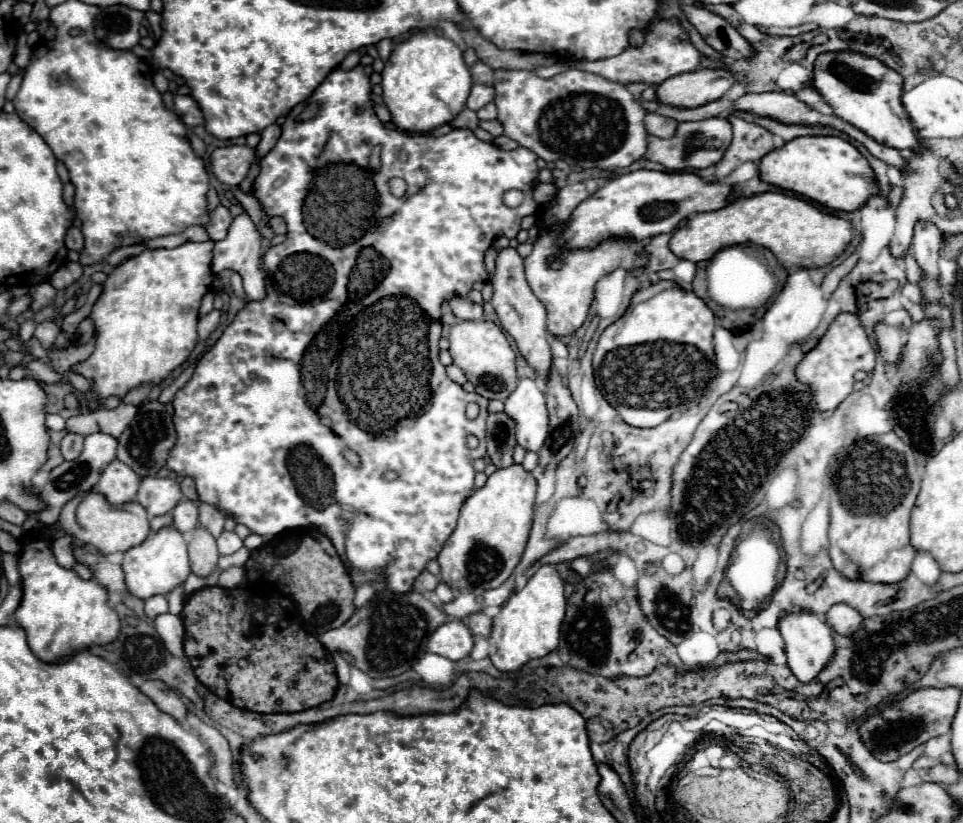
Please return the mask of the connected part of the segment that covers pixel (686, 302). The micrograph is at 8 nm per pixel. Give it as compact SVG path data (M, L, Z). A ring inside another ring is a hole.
M659 282L647 290L641 290L617 322L607 326L599 338L593 354L595 382L605 400L621 414L621 418L639 428L653 428L665 422L671 414L681 410L685 402L695 400L701 390L715 376L713 354L713 328L715 316L709 306L693 292L683 290L675 282Z

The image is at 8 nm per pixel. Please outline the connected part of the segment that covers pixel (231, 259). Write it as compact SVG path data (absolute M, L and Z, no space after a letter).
M247 212L239 214L233 218L231 226L229 226L229 234L215 242L215 258L213 258L213 274L219 274L225 268L231 268L235 272L241 274L243 278L243 286L245 286L245 294L249 300L263 300L265 298L265 274L259 268L261 262L261 234L257 230L257 226L253 224L253 220L249 218Z

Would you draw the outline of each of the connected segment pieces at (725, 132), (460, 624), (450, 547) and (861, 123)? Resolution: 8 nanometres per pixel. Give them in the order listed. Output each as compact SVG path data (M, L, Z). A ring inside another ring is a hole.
M707 118L699 122L679 122L677 130L671 138L657 138L657 136L647 136L647 152L645 158L663 164L669 172L679 172L679 170L699 170L699 168L709 168L721 160L725 154L727 146L731 142L731 126L725 118Z
M449 620L441 624L427 642L427 652L435 652L453 662L469 656L473 648L473 634L463 620Z
M511 464L495 470L483 488L477 488L463 504L457 528L443 544L437 562L441 566L441 580L453 590L469 590L481 594L489 588L501 586L515 570L525 550L533 510L537 480L523 464Z
M851 50L825 52L815 60L811 86L819 90L823 102L833 110L833 114L863 130L869 138L897 150L915 150L919 146L909 116L901 106L903 78L881 60Z

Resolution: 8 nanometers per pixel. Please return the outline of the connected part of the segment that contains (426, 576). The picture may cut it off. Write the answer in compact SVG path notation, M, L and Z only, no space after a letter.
M423 570L423 572L417 576L417 580L415 580L413 588L415 588L417 592L427 592L427 590L435 590L435 586L437 586L437 584L439 584L439 578L437 578L437 576L433 576L431 572Z

